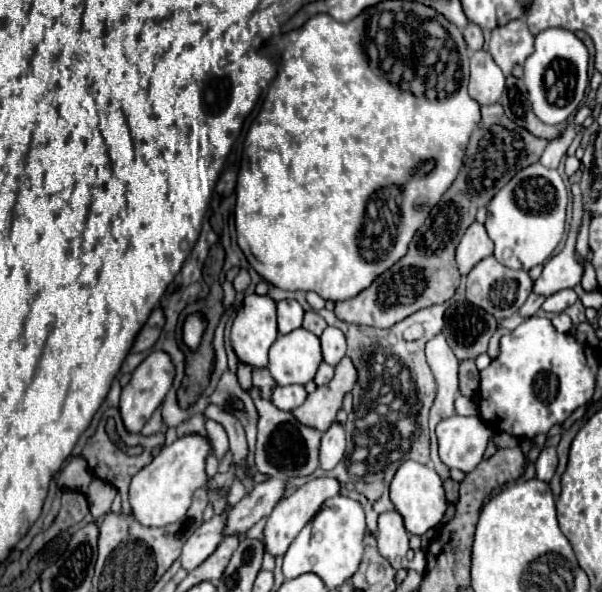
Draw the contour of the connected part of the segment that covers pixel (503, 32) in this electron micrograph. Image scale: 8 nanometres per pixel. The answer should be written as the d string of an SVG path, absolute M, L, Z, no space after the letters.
M512 20L506 26L494 28L488 44L488 52L502 68L504 76L512 74L516 64L522 64L534 50L534 36L524 20Z

